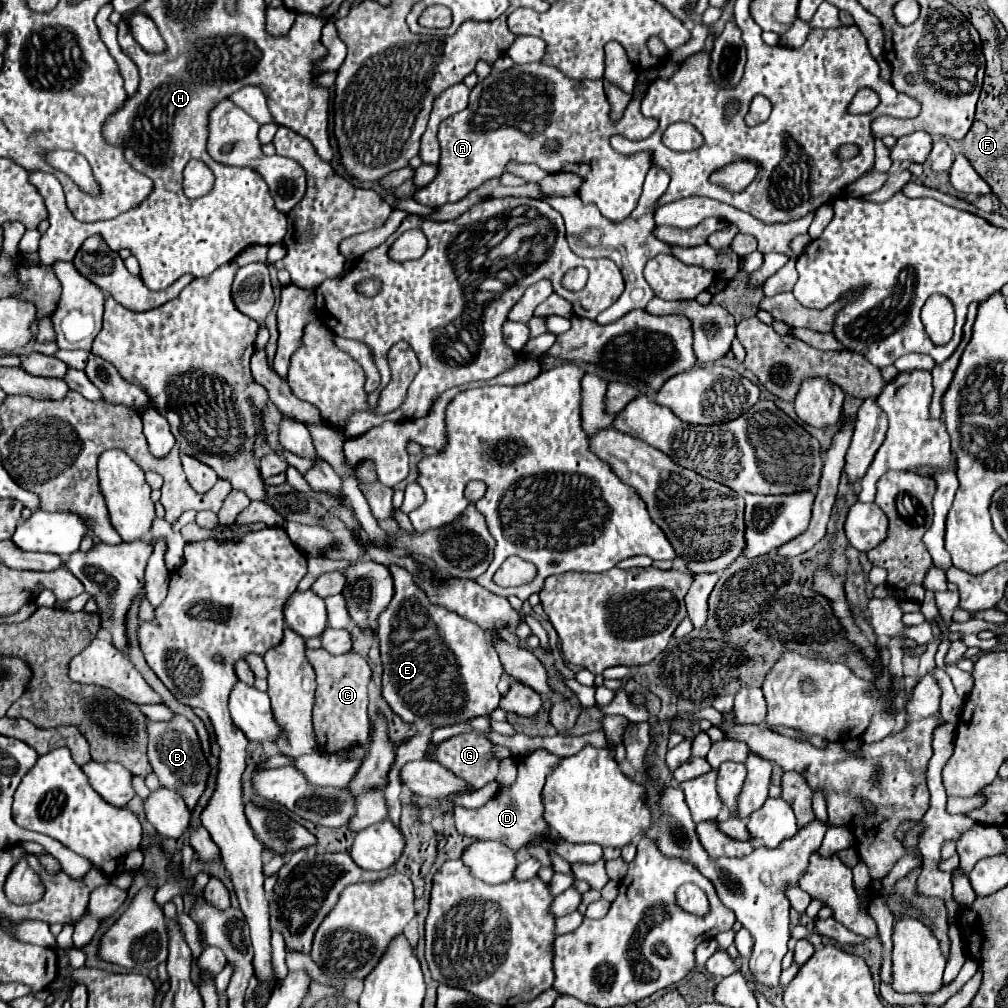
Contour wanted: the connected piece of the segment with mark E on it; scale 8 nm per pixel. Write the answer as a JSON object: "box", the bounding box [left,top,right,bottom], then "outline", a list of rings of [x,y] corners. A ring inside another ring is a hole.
{"box":[378,564,502,728],"outline":[[[392,564],[394,598],[378,620],[378,638],[382,654],[382,696],[392,710],[408,724],[422,722],[444,728],[466,724],[472,718],[488,718],[500,702],[498,682],[502,664],[492,640],[470,620],[432,606],[428,596],[420,592],[412,574]]]}

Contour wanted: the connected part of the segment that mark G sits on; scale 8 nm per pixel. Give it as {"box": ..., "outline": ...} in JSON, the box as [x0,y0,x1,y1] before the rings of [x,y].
{"box":[430,732,498,790],"outline":[[[476,732],[458,734],[436,744],[430,760],[452,770],[456,778],[464,780],[468,790],[480,790],[498,774],[498,762],[490,754],[490,742]]]}

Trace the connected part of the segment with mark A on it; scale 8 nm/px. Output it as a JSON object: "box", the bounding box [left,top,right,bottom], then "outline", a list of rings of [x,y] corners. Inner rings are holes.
{"box":[414,62,656,222],"outline":[[[540,62],[534,64],[524,64],[524,66],[512,66],[504,72],[492,72],[484,80],[480,80],[472,90],[470,90],[470,102],[468,106],[446,118],[440,124],[438,130],[438,142],[442,148],[440,156],[440,172],[434,178],[432,184],[426,188],[420,188],[414,192],[414,200],[424,204],[424,206],[444,206],[448,202],[458,202],[464,196],[468,196],[472,190],[480,188],[484,182],[492,178],[500,178],[506,172],[506,166],[510,162],[518,164],[538,164],[546,172],[576,172],[584,178],[584,184],[580,186],[580,198],[584,202],[596,202],[598,210],[602,212],[604,218],[612,222],[622,222],[632,214],[632,210],[638,204],[642,184],[646,178],[646,172],[650,168],[650,156],[644,154],[634,154],[634,156],[620,156],[616,154],[608,138],[616,134],[624,134],[628,138],[646,138],[656,130],[656,120],[644,118],[640,114],[640,98],[634,96],[632,102],[628,104],[622,120],[618,124],[612,124],[608,120],[610,104],[604,94],[602,78],[598,80],[568,80],[562,76],[562,72],[556,72],[556,68],[548,68]],[[556,140],[556,152],[546,150],[546,142]]]}

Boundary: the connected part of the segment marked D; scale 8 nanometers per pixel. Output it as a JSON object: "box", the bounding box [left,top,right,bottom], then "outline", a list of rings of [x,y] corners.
{"box":[454,750,562,852],"outline":[[[536,750],[528,756],[524,756],[518,764],[518,778],[510,788],[502,788],[498,790],[496,798],[492,798],[486,806],[476,808],[476,810],[468,810],[458,806],[454,810],[454,820],[456,820],[456,830],[462,836],[472,836],[478,840],[496,840],[506,844],[510,850],[520,852],[522,848],[528,848],[530,844],[538,844],[538,842],[546,842],[546,834],[548,834],[548,824],[542,816],[544,812],[544,804],[542,804],[542,788],[544,788],[544,780],[546,776],[556,768],[556,764],[562,762],[562,756],[550,752],[550,750]]]}

